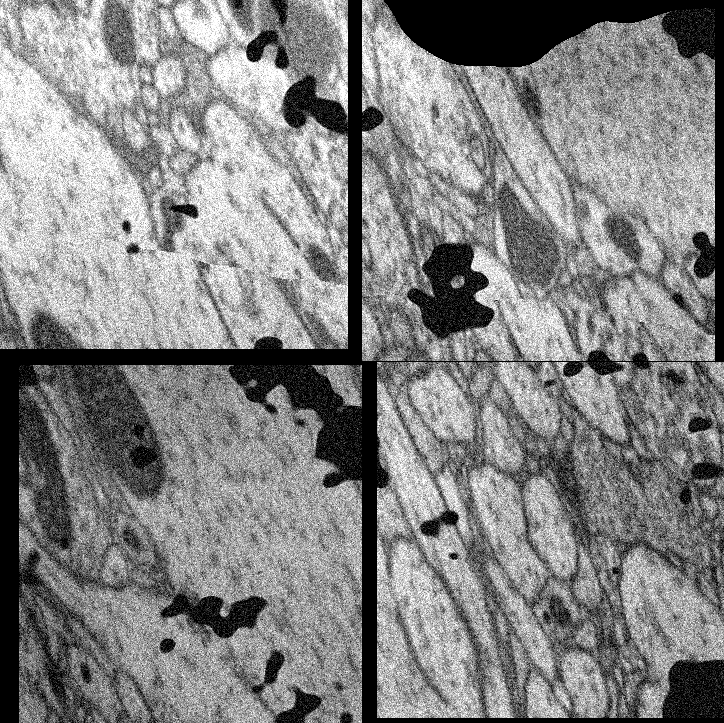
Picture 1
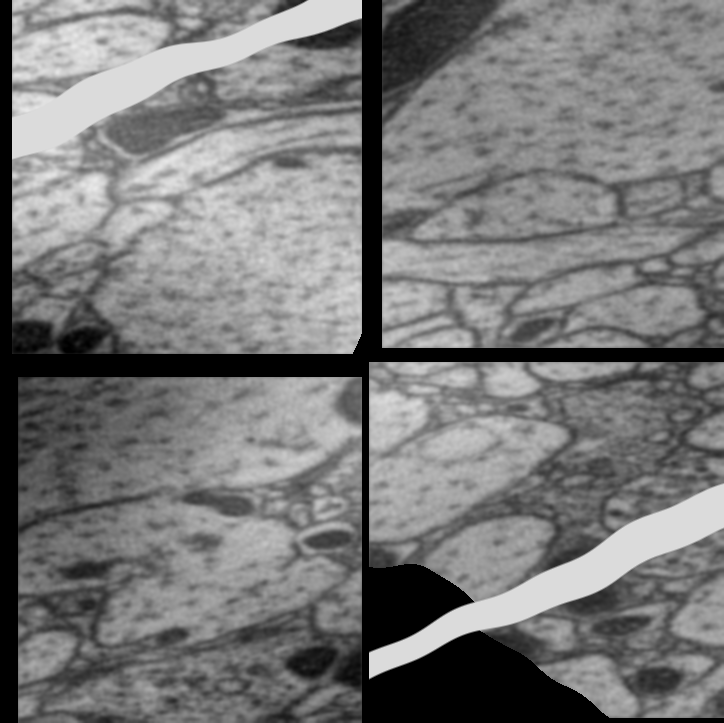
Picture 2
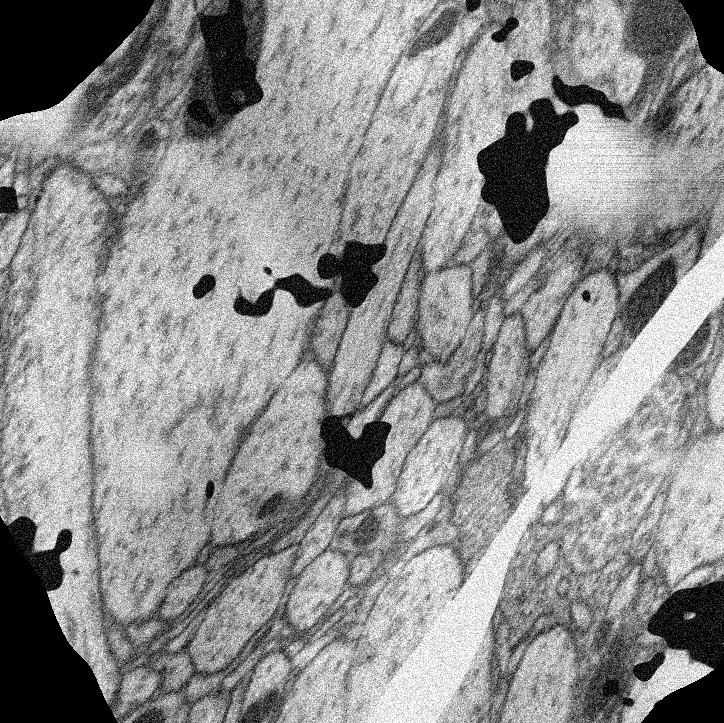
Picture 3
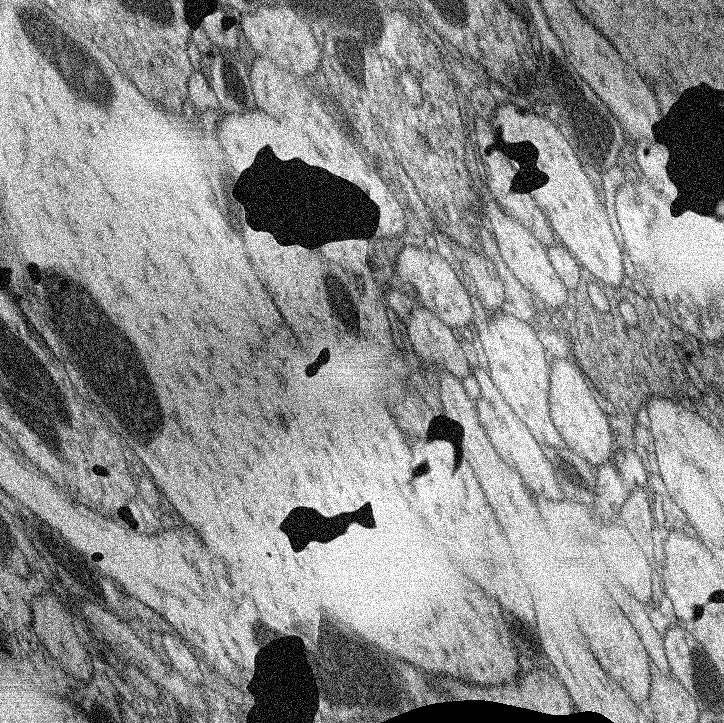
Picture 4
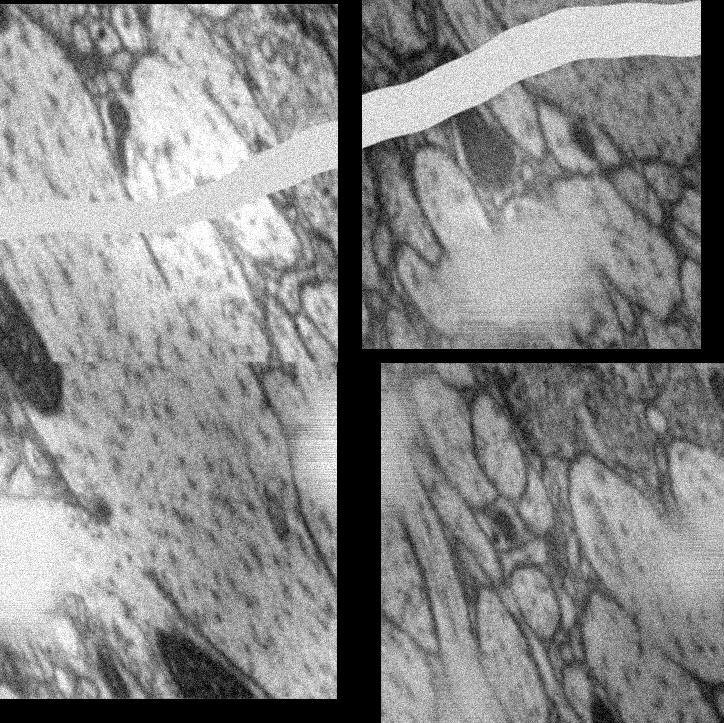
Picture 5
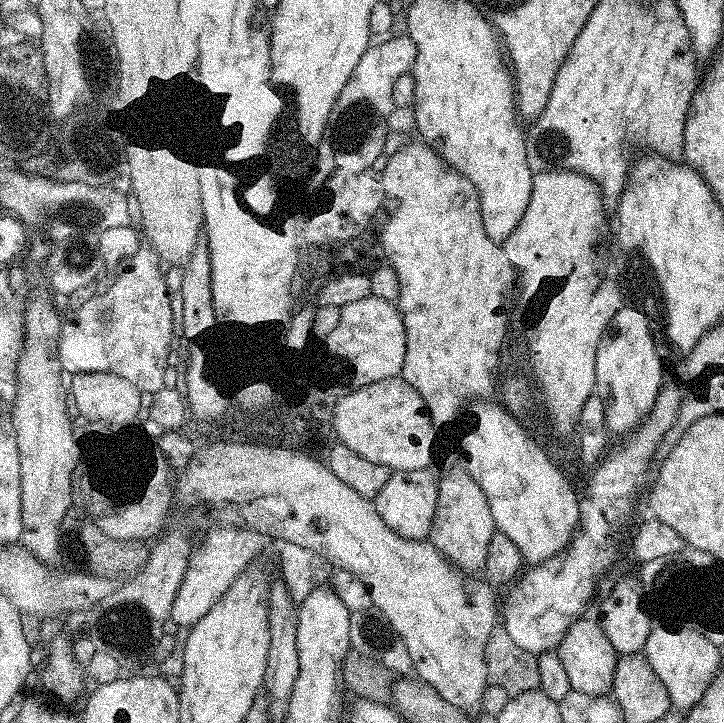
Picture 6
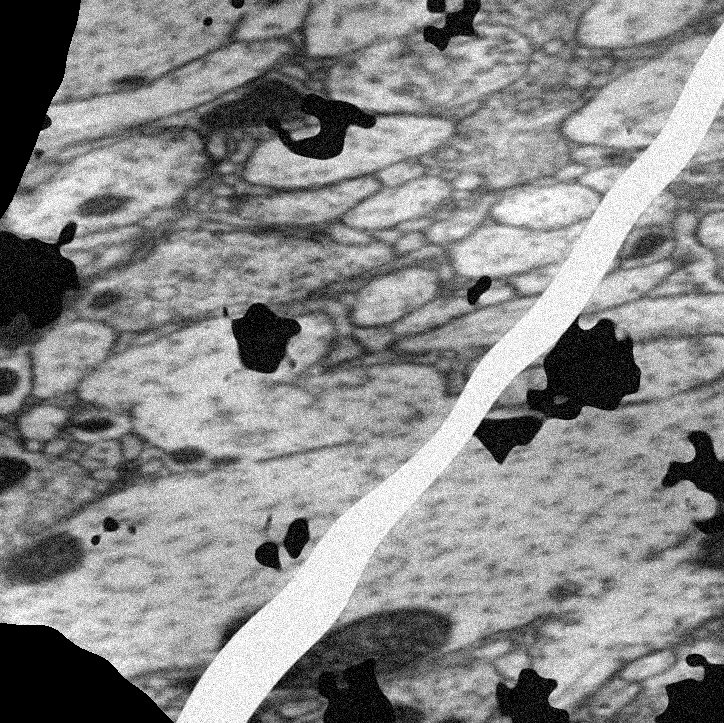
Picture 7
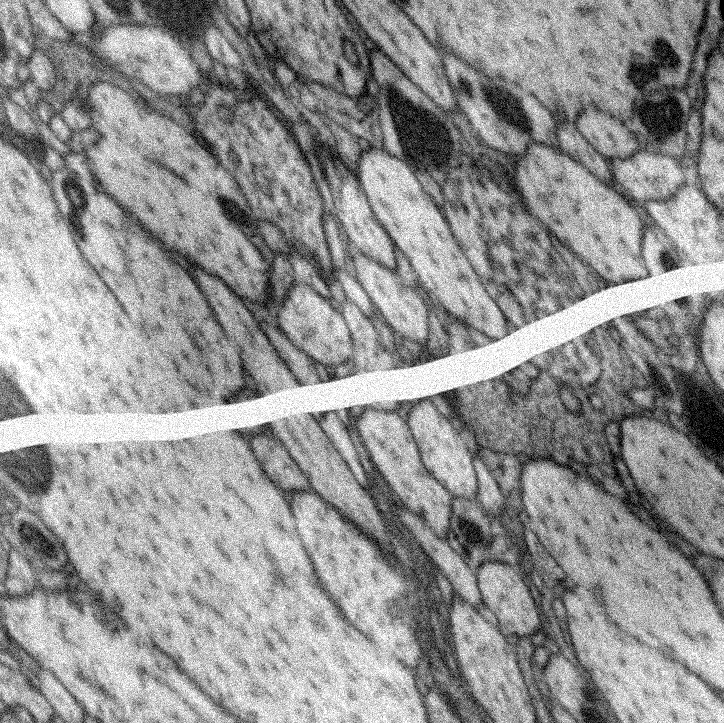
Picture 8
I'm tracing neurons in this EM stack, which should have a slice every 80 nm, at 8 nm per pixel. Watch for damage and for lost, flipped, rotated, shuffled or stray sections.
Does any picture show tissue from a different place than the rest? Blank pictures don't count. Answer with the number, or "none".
6

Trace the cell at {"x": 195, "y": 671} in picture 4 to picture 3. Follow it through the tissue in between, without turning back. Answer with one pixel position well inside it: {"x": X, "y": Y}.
{"x": 4, "y": 248}

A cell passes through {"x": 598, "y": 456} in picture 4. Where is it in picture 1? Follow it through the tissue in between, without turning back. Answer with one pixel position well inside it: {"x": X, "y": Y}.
{"x": 550, "y": 533}

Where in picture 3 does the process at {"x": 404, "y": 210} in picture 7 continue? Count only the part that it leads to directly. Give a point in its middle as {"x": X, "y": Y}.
{"x": 509, "y": 359}

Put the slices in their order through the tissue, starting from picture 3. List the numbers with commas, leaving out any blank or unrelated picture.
3, 8, 1, 5, 7, 2, 4

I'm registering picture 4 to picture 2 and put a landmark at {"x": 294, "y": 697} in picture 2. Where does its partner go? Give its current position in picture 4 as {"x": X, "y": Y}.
{"x": 393, "y": 19}

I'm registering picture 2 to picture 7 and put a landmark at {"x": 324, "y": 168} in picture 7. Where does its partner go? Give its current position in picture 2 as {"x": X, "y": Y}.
{"x": 92, "y": 31}

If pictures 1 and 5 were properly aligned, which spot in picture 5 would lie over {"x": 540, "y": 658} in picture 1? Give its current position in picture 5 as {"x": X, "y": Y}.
{"x": 488, "y": 567}

